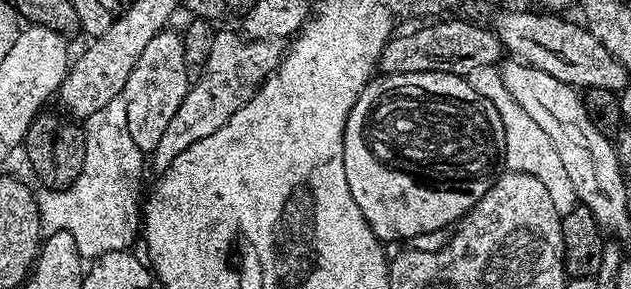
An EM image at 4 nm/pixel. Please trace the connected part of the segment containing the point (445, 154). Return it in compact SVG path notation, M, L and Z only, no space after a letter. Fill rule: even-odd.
M454 73L375 76L366 86L365 91L356 99L344 127L344 176L348 178L348 191L352 191L352 199L356 199L356 207L360 207L368 227L372 227L378 240L383 243L389 243L389 241L404 243L410 236L423 234L426 231L449 230L451 226L466 216L469 209L476 207L476 203L480 203L480 199L484 199L486 192L498 180L503 161L504 123L500 123L500 115L496 111L496 107L492 107L492 103L488 103L488 99L476 95L476 91L472 91L466 77L457 77Z

